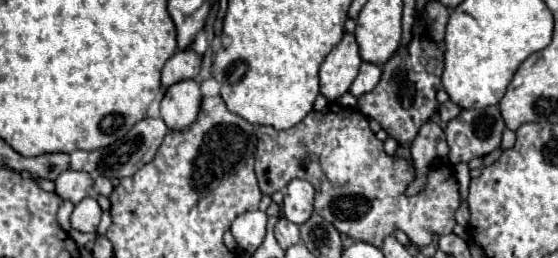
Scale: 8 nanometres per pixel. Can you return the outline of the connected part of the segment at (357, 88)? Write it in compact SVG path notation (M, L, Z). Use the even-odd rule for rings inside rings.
M364 61L364 63L360 65L358 77L354 79L354 83L352 83L352 87L350 87L350 93L352 93L354 97L360 97L362 93L368 93L370 89L374 89L378 81L380 81L380 67L374 65L374 63L366 63L366 61Z

